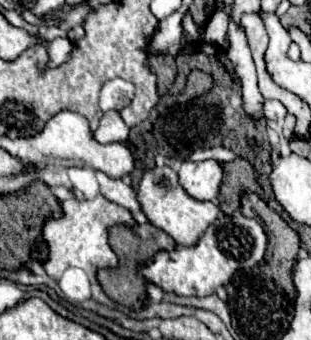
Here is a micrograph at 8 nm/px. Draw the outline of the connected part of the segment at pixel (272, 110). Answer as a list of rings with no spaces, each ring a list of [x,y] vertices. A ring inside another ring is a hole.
[[[265,100],[265,118],[267,120],[283,120],[287,116],[287,110],[285,106],[279,102],[279,100]]]

